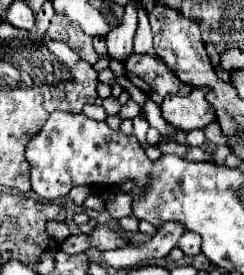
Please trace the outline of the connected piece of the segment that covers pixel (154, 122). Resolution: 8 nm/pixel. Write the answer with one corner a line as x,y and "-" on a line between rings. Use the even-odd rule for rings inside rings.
146,99
146,103
142,105
142,113
146,117
146,121
150,123
150,127
158,129
164,137
172,137
172,133
176,133
176,129
172,125
168,125
162,117
160,117
160,107
152,101
152,99

